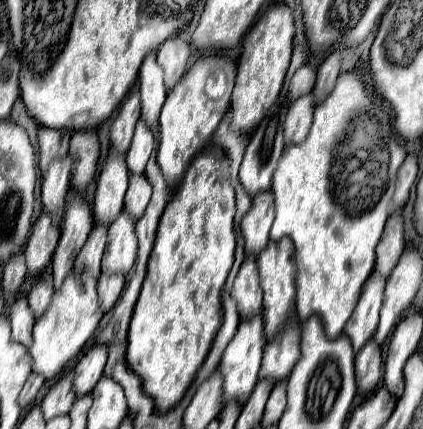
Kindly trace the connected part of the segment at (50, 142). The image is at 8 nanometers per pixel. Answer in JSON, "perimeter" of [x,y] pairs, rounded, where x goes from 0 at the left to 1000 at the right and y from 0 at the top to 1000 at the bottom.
{"perimeter":[[[97,296],[92,301],[92,338],[97,338],[97,361],[92,361],[92,389],[106,403],[116,380],[139,366],[144,347],[144,305],[139,301],[116,301]]]}

